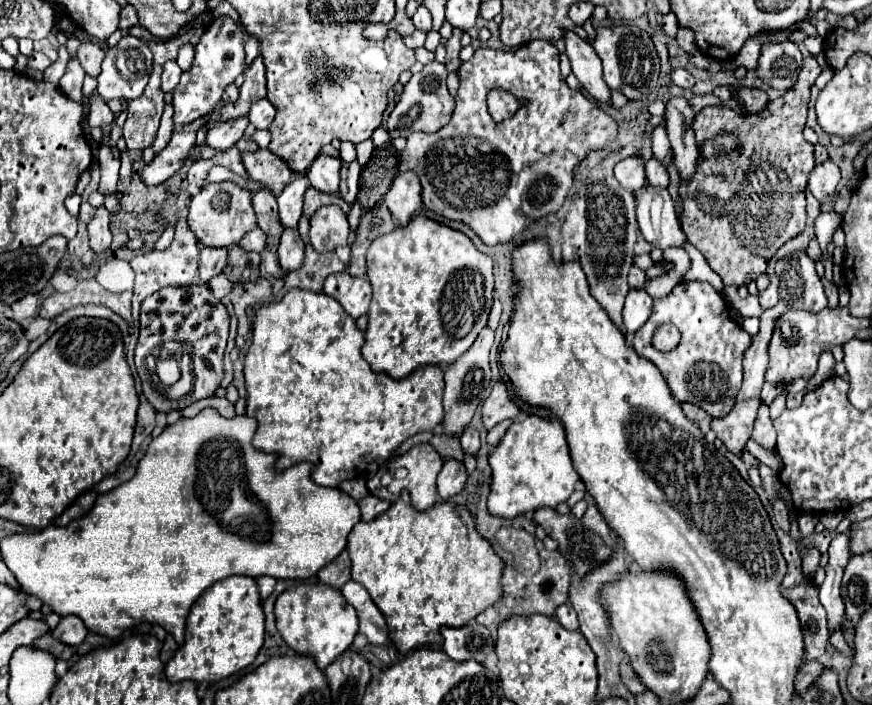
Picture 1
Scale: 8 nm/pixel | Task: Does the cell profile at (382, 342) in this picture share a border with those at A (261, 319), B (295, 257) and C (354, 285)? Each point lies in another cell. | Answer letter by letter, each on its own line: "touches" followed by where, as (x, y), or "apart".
A: touches (388, 374)
B: apart
C: touches (371, 294)

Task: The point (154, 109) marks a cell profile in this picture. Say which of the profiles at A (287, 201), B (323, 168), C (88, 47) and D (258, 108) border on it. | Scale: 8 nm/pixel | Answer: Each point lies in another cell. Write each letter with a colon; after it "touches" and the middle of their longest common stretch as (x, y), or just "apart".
A: apart
B: apart
C: apart
D: apart

